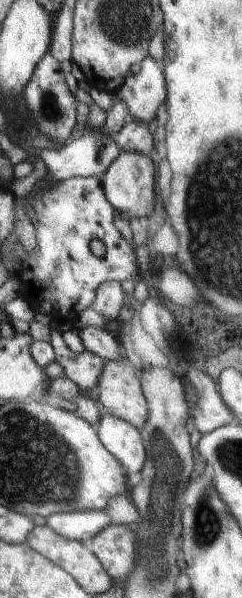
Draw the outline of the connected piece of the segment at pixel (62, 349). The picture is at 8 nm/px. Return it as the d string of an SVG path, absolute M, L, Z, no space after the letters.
M57 329L51 331L51 343L55 361L63 367L64 375L69 376L82 392L98 385L104 362L98 355L88 352L73 353L64 342L62 333Z

